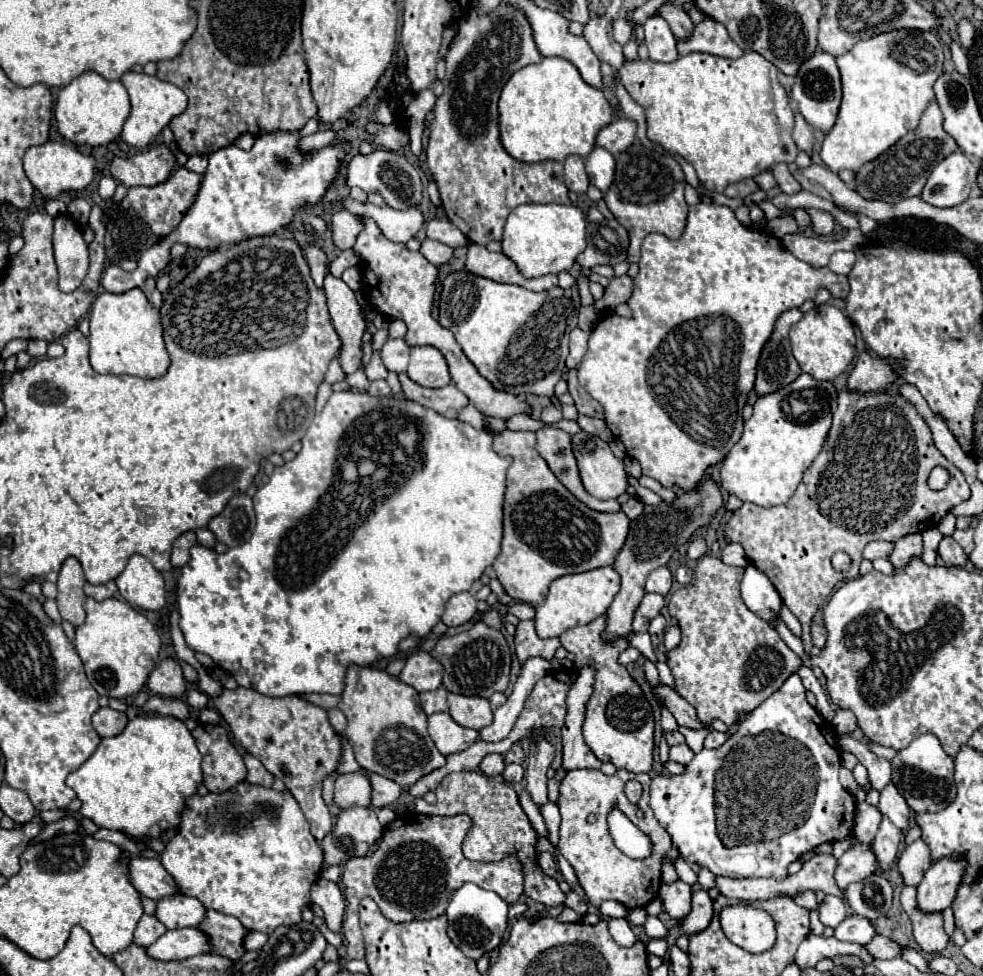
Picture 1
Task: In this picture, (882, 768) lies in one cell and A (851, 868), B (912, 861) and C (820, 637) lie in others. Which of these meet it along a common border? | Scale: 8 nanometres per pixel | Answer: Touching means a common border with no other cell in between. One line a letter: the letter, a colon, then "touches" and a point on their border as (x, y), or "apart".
A: apart
B: apart
C: apart

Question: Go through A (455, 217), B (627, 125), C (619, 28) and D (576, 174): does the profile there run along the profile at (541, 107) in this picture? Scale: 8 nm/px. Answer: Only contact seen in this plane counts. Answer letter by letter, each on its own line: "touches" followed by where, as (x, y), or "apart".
A: touches (498, 127)
B: touches (601, 128)
C: apart
D: touches (573, 154)

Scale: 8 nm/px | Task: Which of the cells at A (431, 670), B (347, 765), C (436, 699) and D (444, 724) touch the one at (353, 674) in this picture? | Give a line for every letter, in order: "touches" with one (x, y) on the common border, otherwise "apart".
A: touches (408, 684)
B: touches (353, 754)
C: touches (421, 706)
D: touches (432, 739)

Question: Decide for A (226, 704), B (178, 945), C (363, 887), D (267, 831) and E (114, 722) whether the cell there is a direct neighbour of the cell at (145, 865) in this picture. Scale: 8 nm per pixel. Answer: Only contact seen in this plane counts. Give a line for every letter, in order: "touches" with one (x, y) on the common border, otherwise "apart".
A: apart
B: apart
C: apart
D: touches (169, 873)
E: apart

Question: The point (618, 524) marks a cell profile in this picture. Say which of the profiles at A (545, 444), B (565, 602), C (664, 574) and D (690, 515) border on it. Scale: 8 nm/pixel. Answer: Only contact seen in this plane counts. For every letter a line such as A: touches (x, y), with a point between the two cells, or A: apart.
A: touches (564, 485)
B: touches (569, 574)
C: apart
D: touches (623, 544)

